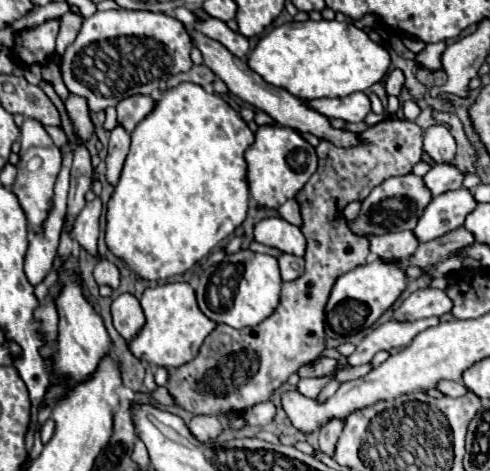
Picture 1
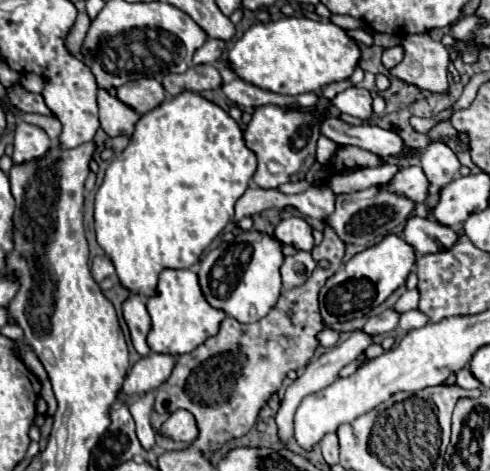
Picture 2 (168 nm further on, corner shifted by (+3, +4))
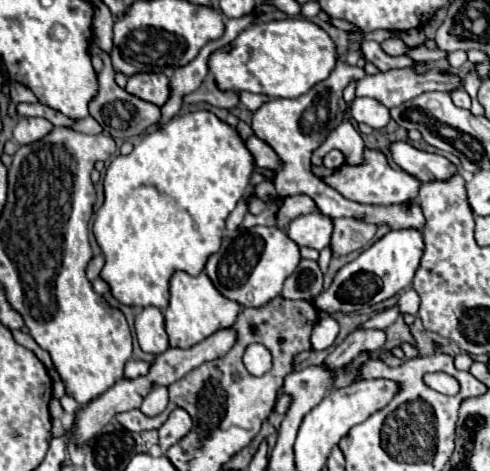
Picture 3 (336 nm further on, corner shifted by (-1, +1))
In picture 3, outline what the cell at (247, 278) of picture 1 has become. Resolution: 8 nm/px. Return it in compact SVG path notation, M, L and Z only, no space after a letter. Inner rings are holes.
M256 225L234 239L224 237L220 251L208 257L206 273L224 297L240 303L242 307L262 307L280 295L284 281L298 267L300 259L300 247L288 239L284 231L278 227Z

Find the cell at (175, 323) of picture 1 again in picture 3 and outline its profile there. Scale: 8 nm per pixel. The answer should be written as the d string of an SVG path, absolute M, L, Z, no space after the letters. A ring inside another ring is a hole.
M174 273L170 279L170 305L164 311L166 317L166 331L170 337L170 347L192 347L200 343L202 339L214 335L218 329L232 327L236 317L240 315L242 307L240 303L232 299L224 299L220 291L216 291L214 283L208 279L206 273L200 273L198 277L192 277L188 273Z

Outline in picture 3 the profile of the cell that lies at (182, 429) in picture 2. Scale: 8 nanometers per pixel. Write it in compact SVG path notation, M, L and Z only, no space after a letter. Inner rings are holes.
M176 407L176 409L168 415L166 423L158 429L158 433L160 433L160 443L158 443L160 449L166 453L168 447L172 447L174 443L178 443L190 429L192 429L192 419L190 419L190 415L188 415L184 409Z

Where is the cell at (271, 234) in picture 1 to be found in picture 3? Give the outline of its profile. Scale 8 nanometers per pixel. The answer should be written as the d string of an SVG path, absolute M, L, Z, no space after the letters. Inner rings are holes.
M320 211L300 215L288 227L288 237L296 241L300 247L312 247L322 251L330 245L332 237L332 219L322 215Z

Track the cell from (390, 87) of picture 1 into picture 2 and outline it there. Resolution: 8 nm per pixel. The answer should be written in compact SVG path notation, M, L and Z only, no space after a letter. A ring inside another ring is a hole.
M402 46L388 48L388 50L384 50L384 54L382 54L382 64L384 64L386 70L392 70L400 60L402 60Z

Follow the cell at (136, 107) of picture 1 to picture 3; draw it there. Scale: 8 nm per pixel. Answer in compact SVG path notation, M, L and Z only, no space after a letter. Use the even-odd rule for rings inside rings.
M144 73L144 75L128 77L126 91L162 107L170 95L170 85L164 73Z

